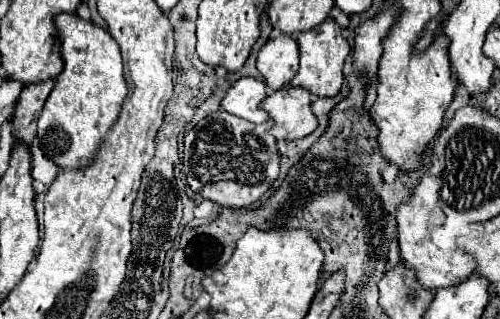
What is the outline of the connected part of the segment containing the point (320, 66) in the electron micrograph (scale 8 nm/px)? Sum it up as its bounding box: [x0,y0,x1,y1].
[291,18,351,98]

